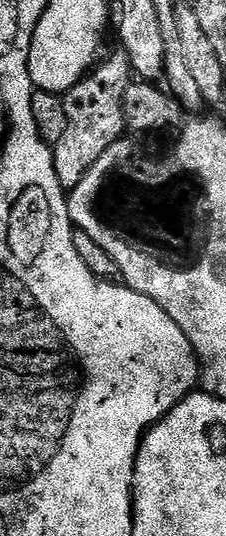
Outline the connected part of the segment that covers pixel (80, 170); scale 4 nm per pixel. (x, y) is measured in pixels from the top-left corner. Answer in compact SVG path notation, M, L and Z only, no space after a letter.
M118 55L111 56L108 60L106 57L102 62L96 64L83 79L74 84L63 96L65 118L67 119L65 122L65 134L61 134L61 142L53 145L53 151L57 178L64 190L76 188L89 174L93 162L97 162L97 158L101 158L101 154L104 154L109 146L113 146L114 143L124 139L123 99L125 98L125 90L133 82L133 73L131 63L127 61L126 55Z

